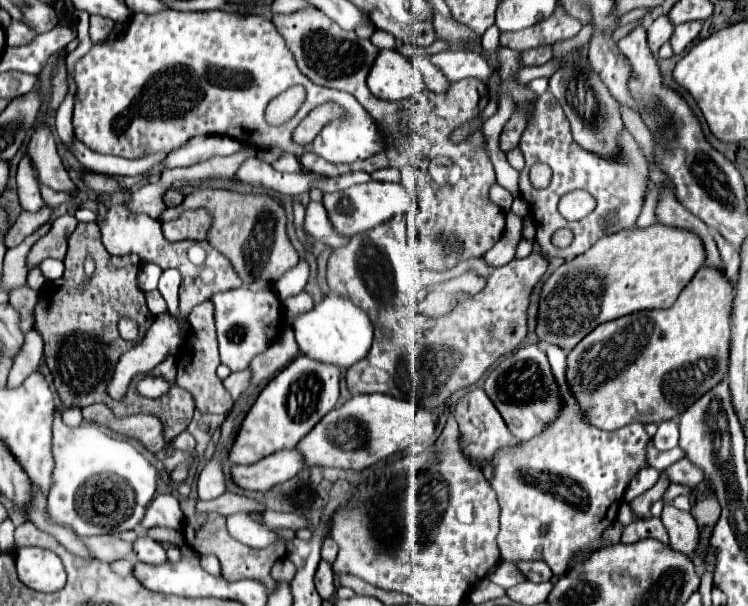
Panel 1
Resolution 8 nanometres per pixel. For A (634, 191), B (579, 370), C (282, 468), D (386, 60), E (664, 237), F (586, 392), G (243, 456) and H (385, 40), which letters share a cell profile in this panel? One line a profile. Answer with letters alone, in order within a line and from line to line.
A
B F
C
D
E
G
H

